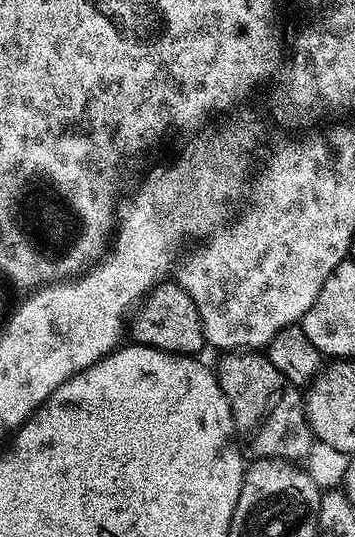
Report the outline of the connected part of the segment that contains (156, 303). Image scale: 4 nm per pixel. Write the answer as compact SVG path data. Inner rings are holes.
M178 281L158 282L134 307L129 318L129 338L136 346L157 348L170 354L198 355L198 350L205 346L205 339L201 316L197 312L197 304L193 304L193 296L189 296L189 292L185 292Z

